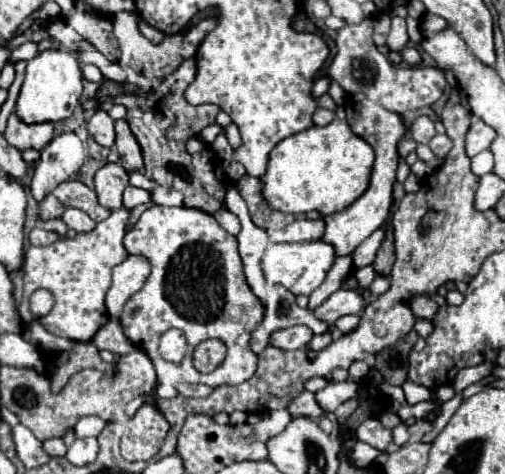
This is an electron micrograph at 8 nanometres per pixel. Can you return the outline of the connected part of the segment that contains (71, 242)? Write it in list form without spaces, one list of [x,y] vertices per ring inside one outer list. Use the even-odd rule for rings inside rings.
[[[120,207],[112,211],[108,219],[100,221],[94,233],[78,233],[76,237],[64,237],[46,247],[28,247],[24,259],[24,295],[18,307],[24,323],[34,321],[28,303],[30,295],[36,289],[48,289],[54,295],[56,303],[48,315],[40,317],[42,327],[58,337],[76,341],[90,341],[94,337],[94,333],[108,321],[104,295],[112,283],[112,267],[124,261],[128,255],[122,245],[122,237],[126,233],[130,213],[130,209]]]

